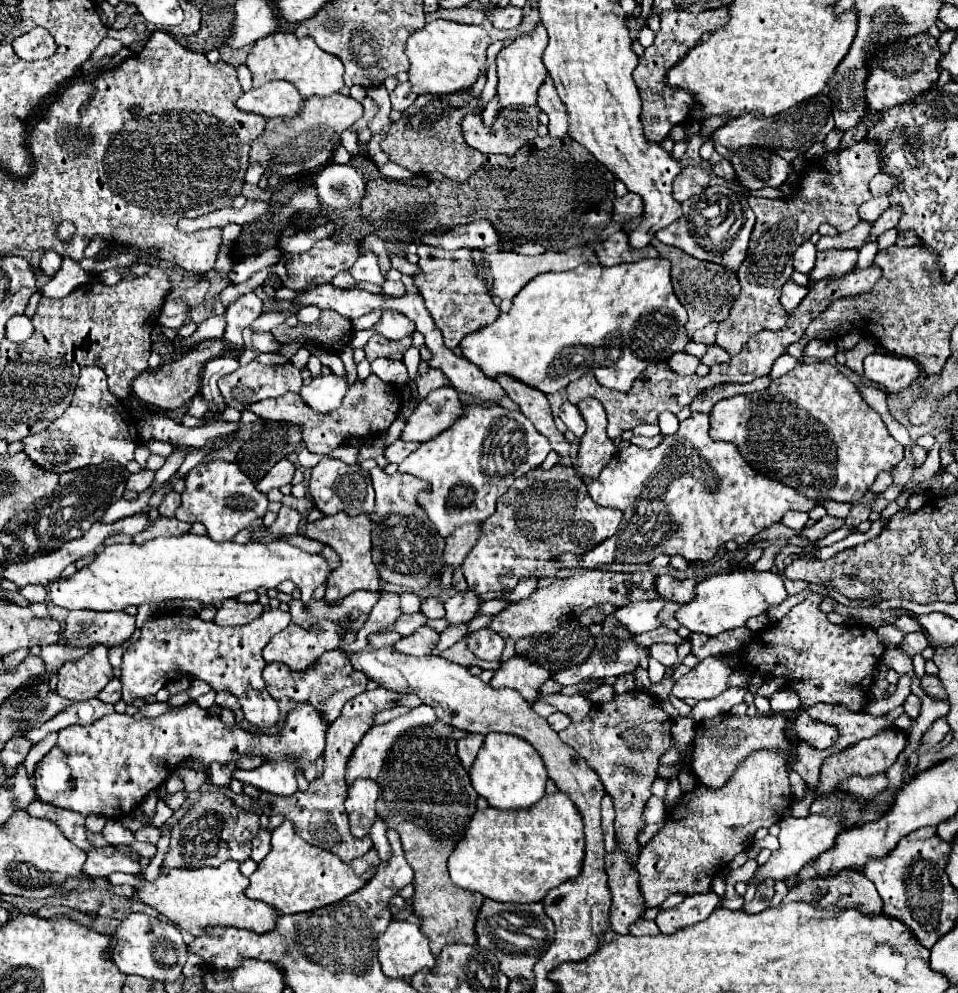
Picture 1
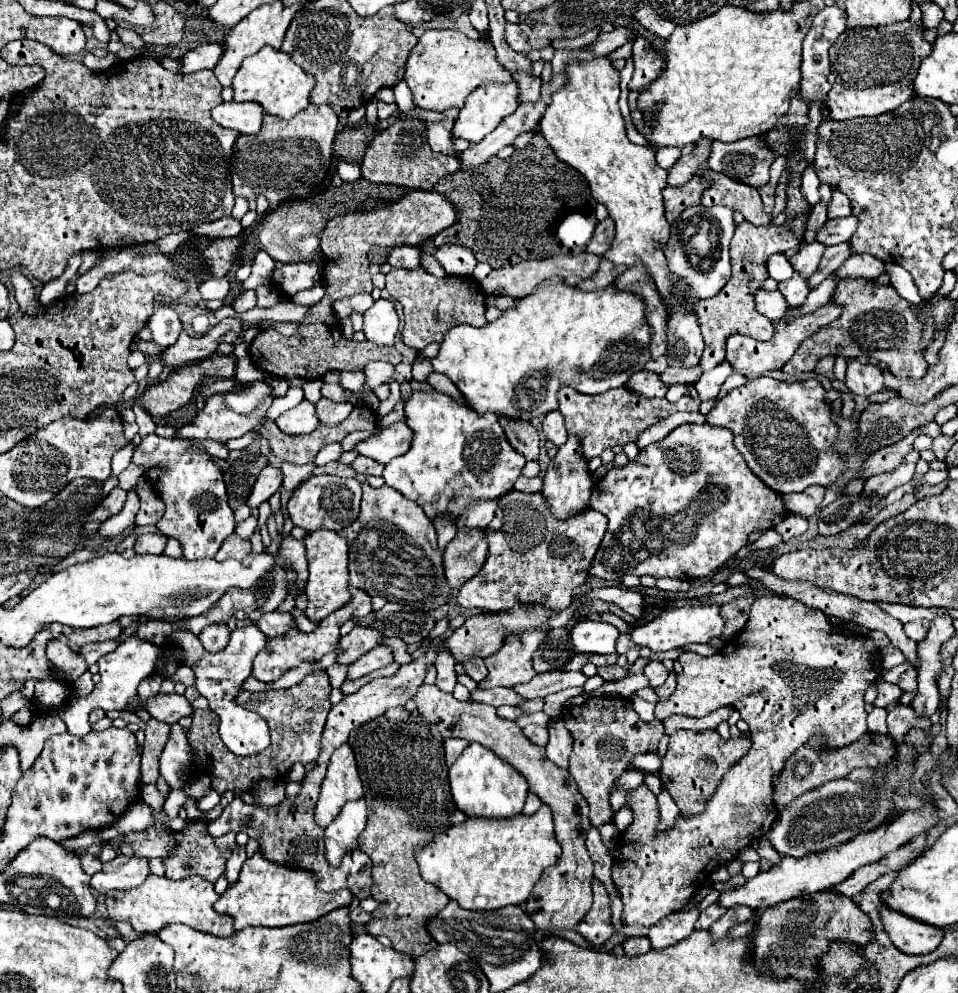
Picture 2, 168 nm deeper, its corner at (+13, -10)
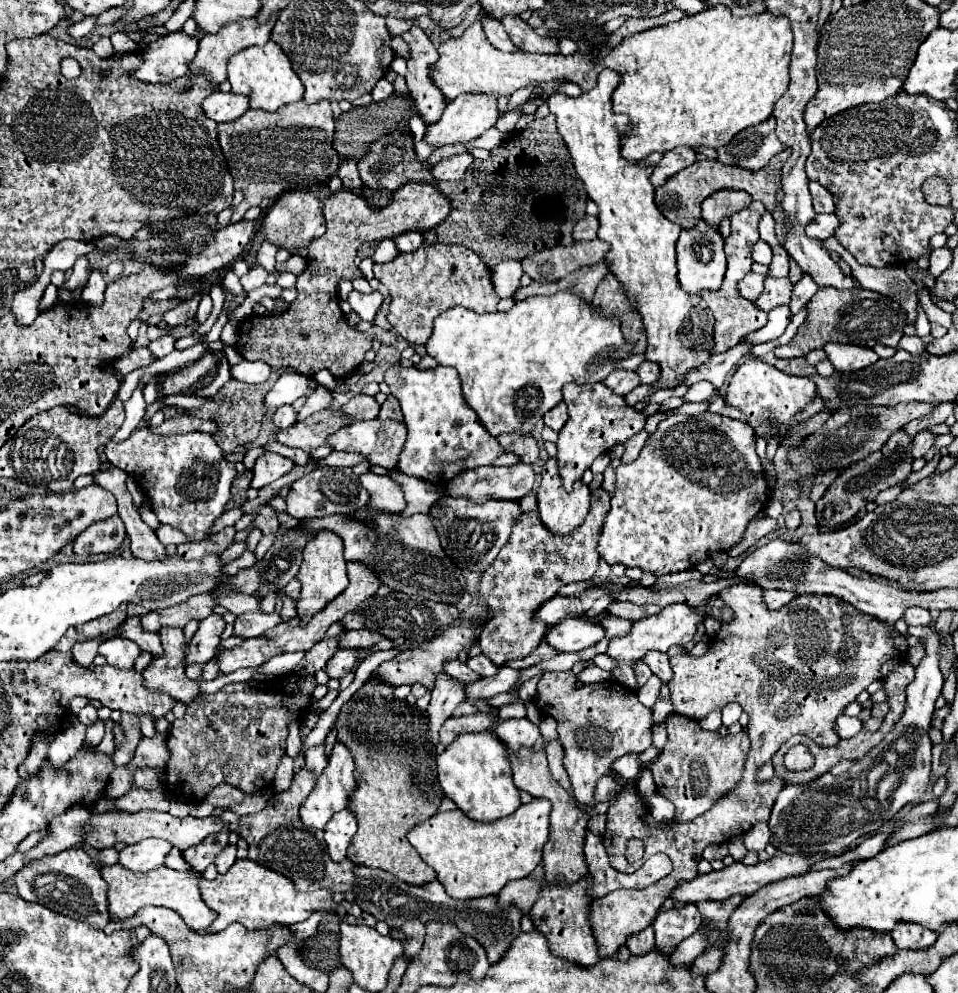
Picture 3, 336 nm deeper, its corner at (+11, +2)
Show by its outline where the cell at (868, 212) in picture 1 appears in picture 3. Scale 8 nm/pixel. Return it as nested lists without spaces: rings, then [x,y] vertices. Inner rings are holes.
[[[821,213],[815,215],[815,219],[807,225],[807,235],[815,239],[827,239],[833,235],[833,231],[839,227],[839,219],[833,213]]]

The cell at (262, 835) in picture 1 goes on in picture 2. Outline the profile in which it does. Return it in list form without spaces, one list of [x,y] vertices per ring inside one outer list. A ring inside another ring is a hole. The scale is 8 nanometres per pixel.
[[[235,847],[233,853],[231,853],[231,857],[229,857],[229,861],[227,861],[227,865],[225,865],[225,877],[227,877],[227,881],[231,885],[237,881],[237,875],[239,875],[241,865],[243,865],[245,859],[247,859],[245,857],[245,847]]]

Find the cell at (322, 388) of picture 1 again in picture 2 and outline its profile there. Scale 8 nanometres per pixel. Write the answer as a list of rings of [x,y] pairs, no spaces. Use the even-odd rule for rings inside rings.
[[[305,399],[277,419],[277,427],[287,435],[307,435],[315,431],[317,425],[319,425],[319,419],[315,415],[315,405]]]

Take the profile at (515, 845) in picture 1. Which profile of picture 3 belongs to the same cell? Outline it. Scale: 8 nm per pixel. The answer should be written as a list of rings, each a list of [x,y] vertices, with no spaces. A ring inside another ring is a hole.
[[[533,799],[499,821],[473,821],[463,811],[437,813],[433,819],[413,827],[407,839],[421,859],[435,869],[437,881],[455,899],[497,895],[505,883],[529,877],[541,863],[543,845],[549,841],[549,799]]]

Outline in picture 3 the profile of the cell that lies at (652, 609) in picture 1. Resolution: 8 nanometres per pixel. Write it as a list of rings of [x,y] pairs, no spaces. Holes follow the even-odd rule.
[[[567,617],[551,627],[545,635],[547,643],[559,651],[581,651],[599,643],[605,637],[601,621],[589,617]]]

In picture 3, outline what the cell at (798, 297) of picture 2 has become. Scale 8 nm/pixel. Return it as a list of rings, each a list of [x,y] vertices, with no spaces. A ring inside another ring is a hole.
[[[767,277],[765,291],[755,301],[755,305],[763,311],[771,311],[775,305],[785,305],[791,299],[791,289],[793,289],[793,283],[789,281],[789,277],[783,277],[783,279]]]

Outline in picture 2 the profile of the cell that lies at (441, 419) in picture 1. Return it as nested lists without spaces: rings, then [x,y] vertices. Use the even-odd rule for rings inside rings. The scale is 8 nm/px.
[[[403,421],[393,423],[385,429],[381,429],[379,433],[371,435],[369,439],[359,441],[353,451],[357,451],[359,455],[371,457],[373,461],[387,465],[393,457],[403,455],[409,449],[409,443],[413,441],[413,431],[409,431],[405,427]]]

